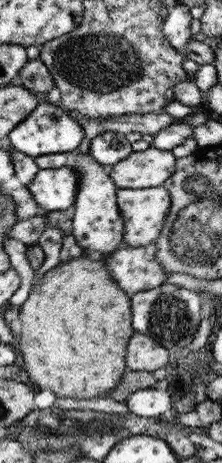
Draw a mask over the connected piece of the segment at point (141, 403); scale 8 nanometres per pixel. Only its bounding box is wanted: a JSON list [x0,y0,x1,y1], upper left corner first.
[124,387,172,418]

